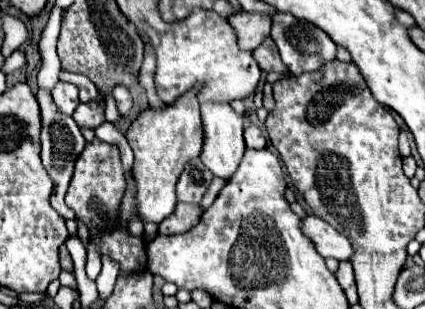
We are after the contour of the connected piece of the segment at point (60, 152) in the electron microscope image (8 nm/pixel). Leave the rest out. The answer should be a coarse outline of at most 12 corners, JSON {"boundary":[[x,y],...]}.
{"boundary":[[39,89],[41,161],[55,190],[51,205],[75,218],[65,205],[75,159],[85,137],[71,115]]}

